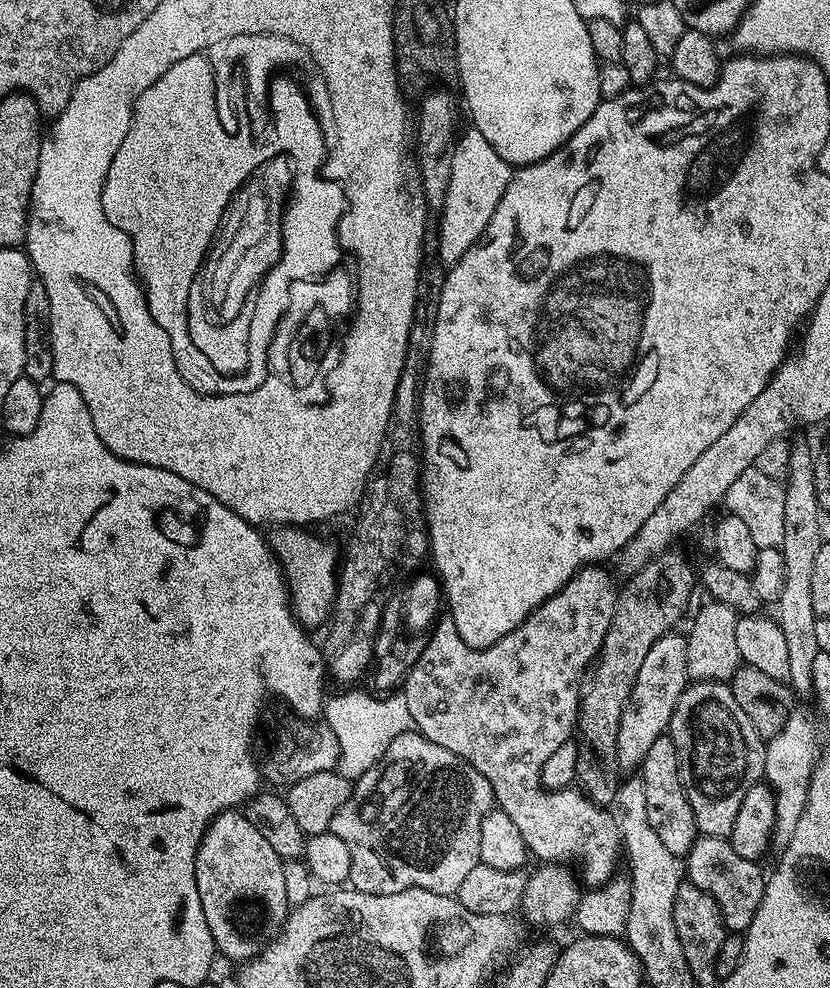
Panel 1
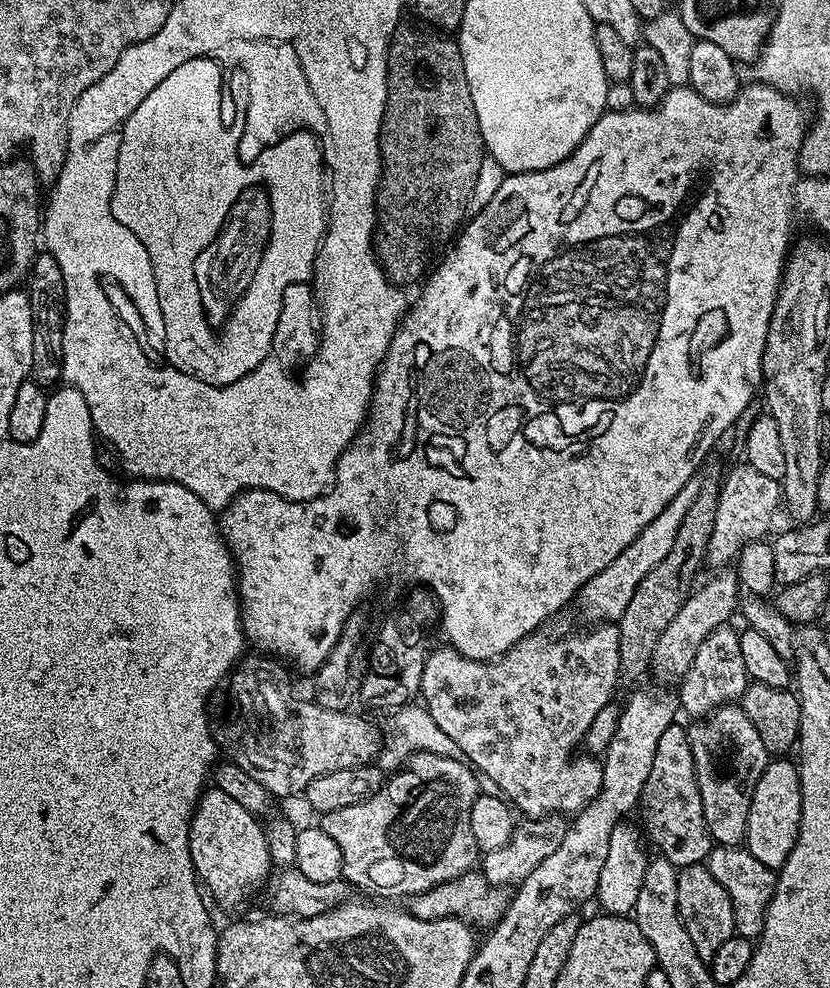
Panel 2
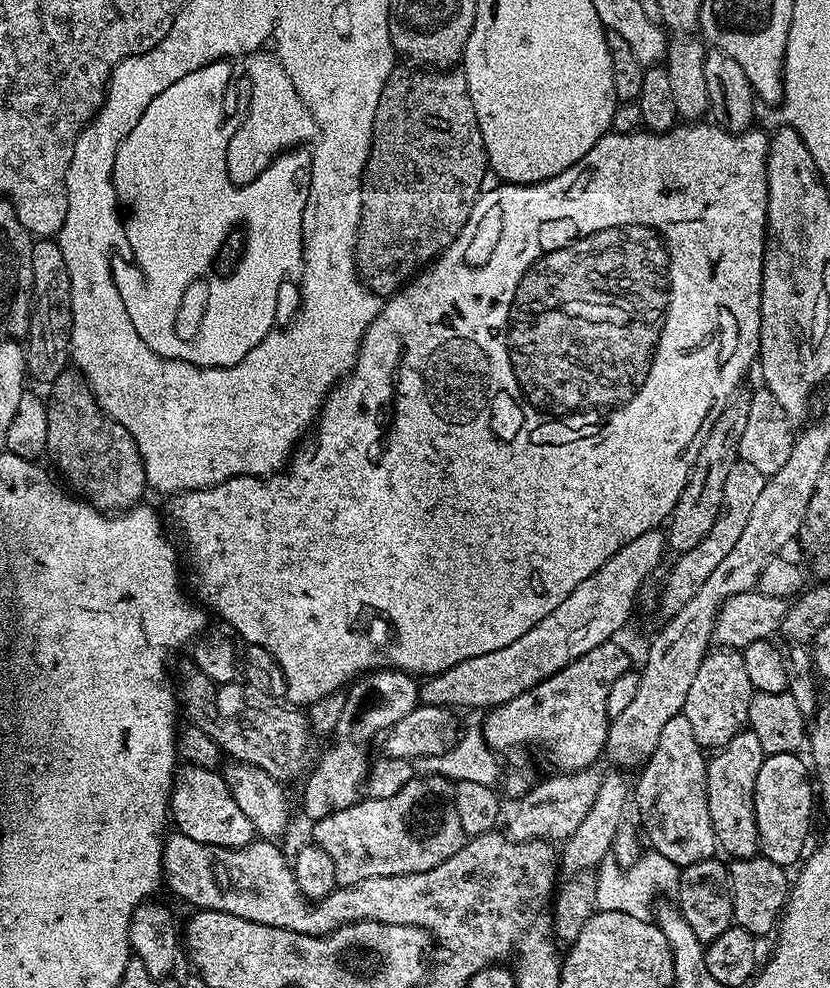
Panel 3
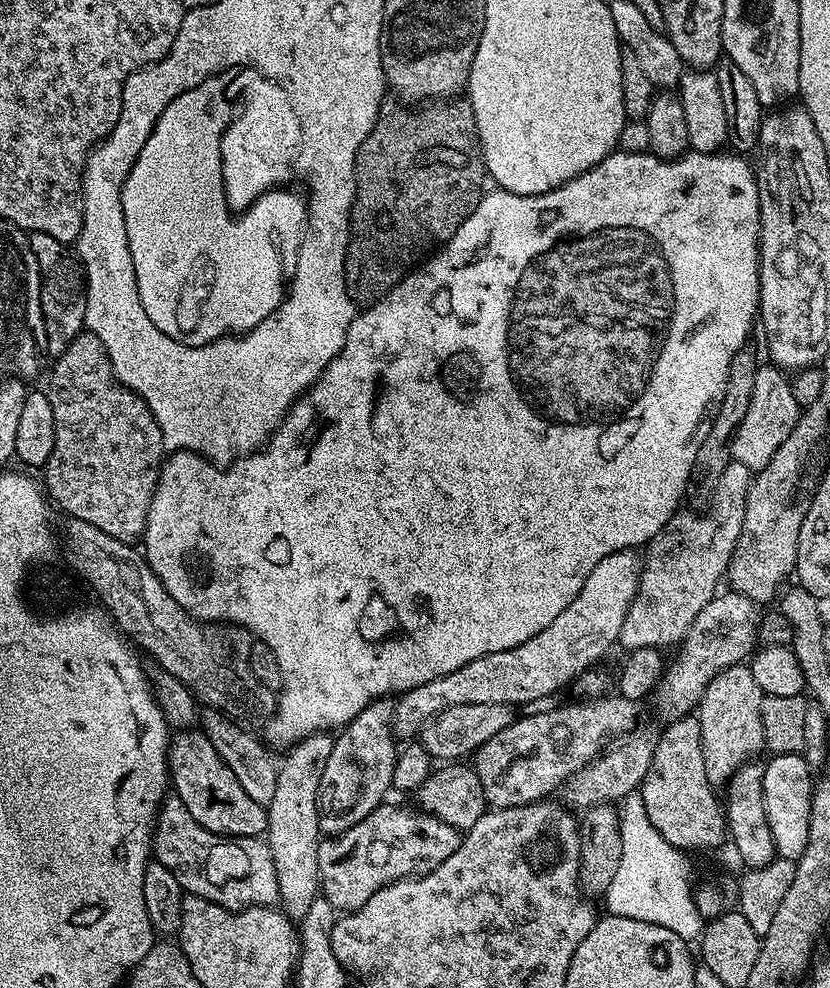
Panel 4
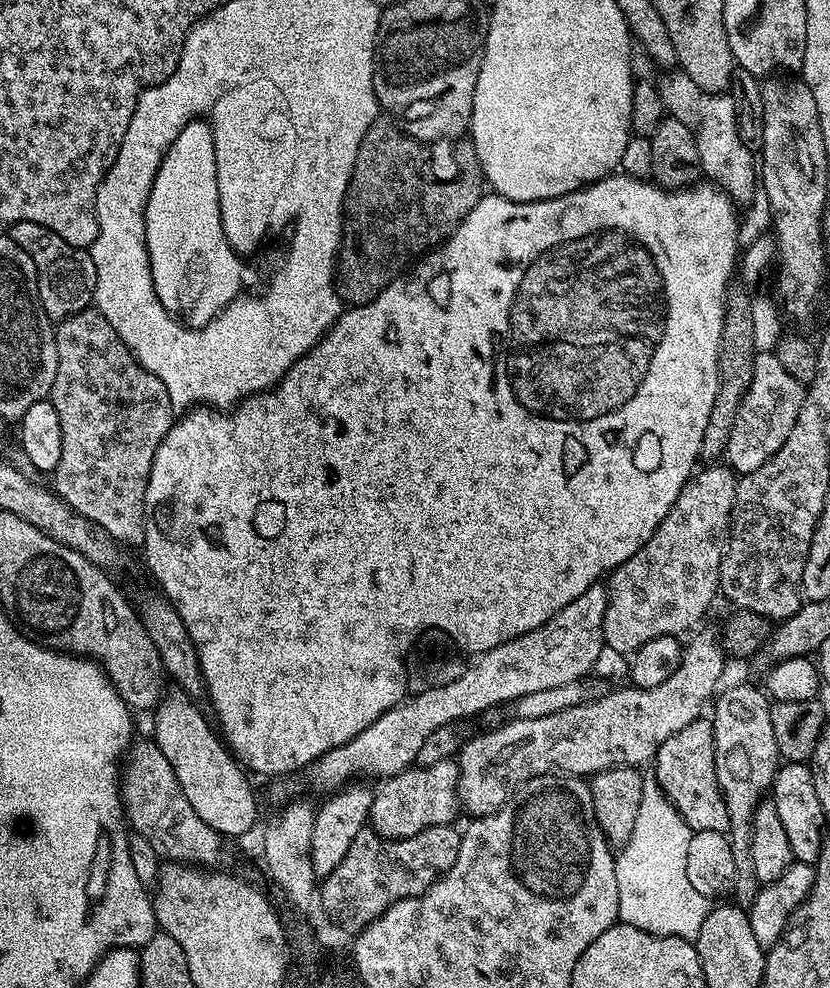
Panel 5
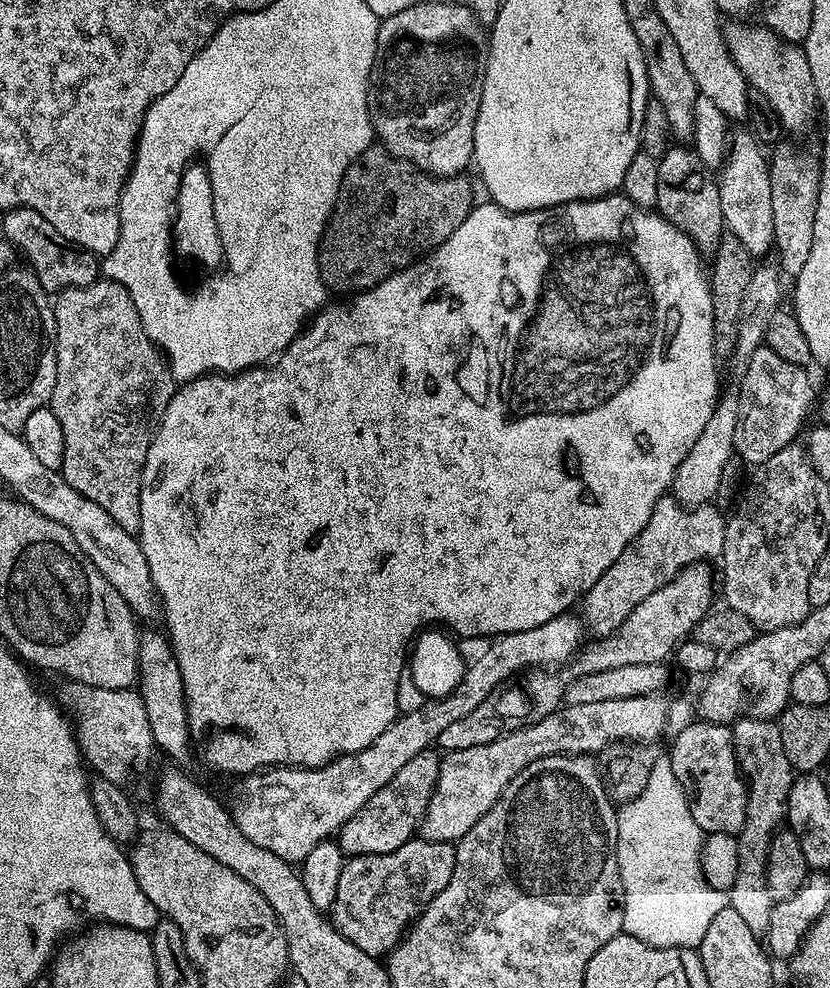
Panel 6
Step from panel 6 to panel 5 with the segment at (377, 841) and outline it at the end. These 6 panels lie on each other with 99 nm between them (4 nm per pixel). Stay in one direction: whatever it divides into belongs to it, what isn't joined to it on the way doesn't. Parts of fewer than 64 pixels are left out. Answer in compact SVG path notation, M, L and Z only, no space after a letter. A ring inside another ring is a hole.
M455 759L434 762L434 766L426 766L425 768L413 766L405 772L381 779L379 784L380 789L377 787L372 794L372 809L368 819L372 831L386 840L405 840L427 828L442 826L443 824L451 825L456 811L459 813L462 808L460 802L460 766Z

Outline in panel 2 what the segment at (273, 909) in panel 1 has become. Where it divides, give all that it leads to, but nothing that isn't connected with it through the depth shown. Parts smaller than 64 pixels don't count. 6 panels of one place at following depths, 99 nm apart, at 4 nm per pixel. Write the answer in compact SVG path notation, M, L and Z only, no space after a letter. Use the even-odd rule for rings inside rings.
M209 787L196 803L188 826L188 849L199 883L224 908L236 908L248 900L248 891L263 881L273 867L264 833L265 825L230 794Z

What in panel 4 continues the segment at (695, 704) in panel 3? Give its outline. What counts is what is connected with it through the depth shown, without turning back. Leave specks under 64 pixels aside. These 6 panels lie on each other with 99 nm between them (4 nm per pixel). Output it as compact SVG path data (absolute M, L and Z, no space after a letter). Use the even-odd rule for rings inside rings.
M735 664L722 670L712 679L710 686L706 686L698 705L698 719L702 730L702 758L706 762L706 778L712 784L713 789L723 789L731 776L743 764L755 761L759 757L756 755L765 751L762 732L762 698L764 696L758 682L754 682L751 667L744 664Z

